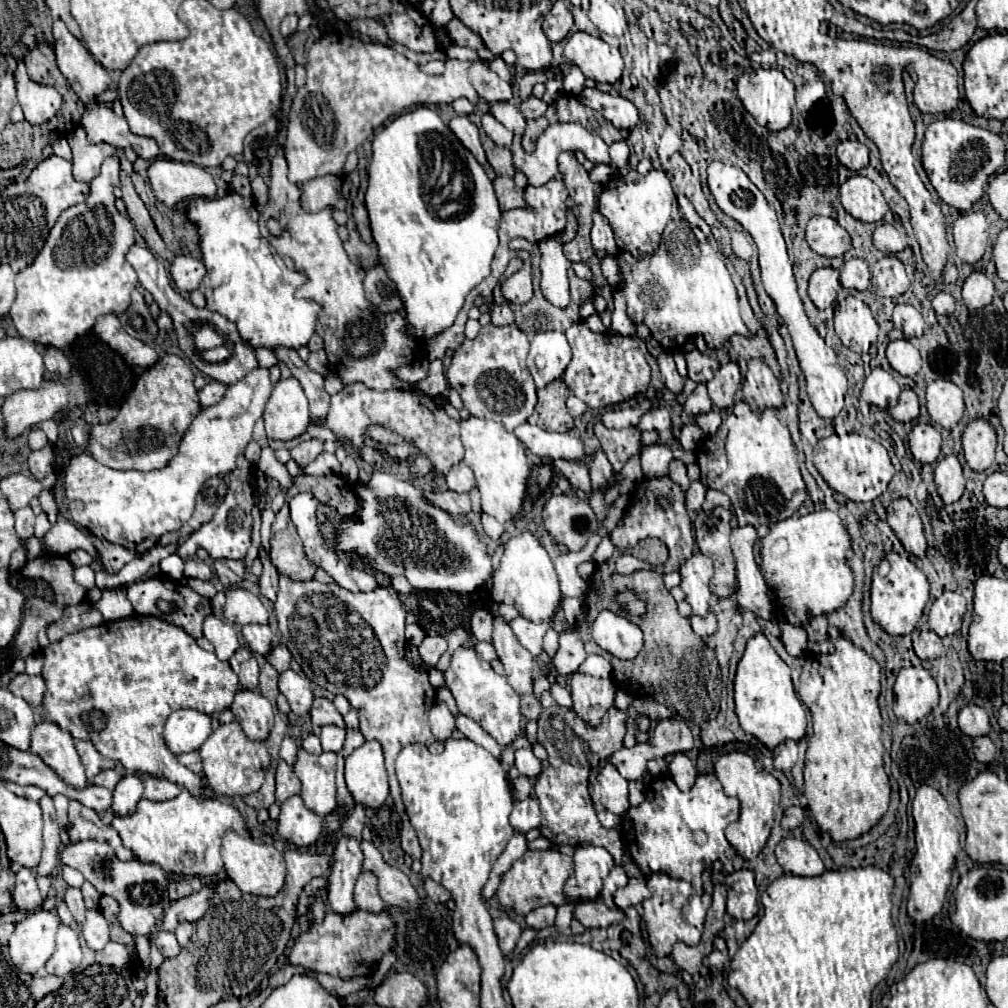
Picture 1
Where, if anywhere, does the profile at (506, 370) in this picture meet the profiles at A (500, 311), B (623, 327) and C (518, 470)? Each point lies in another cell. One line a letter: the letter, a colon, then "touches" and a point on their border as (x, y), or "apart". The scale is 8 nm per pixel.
A: touches (502, 325)
B: apart
C: touches (494, 420)

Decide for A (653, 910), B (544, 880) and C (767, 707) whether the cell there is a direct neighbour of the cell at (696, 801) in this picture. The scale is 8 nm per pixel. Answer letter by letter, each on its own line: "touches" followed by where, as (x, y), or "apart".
A: touches (685, 881)
B: apart
C: apart

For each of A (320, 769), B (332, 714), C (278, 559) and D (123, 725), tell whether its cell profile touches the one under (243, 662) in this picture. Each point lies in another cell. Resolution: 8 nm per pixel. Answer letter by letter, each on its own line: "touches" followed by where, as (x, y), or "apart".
A: apart
B: apart
C: apart
D: touches (234, 673)

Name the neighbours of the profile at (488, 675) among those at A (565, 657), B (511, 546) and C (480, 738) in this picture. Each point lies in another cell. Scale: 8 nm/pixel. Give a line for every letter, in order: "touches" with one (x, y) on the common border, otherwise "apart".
A: apart
B: apart
C: touches (482, 728)

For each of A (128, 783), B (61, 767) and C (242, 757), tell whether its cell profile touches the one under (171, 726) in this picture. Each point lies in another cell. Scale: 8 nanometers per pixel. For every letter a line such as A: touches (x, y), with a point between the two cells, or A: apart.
A: apart
B: apart
C: touches (206, 739)

